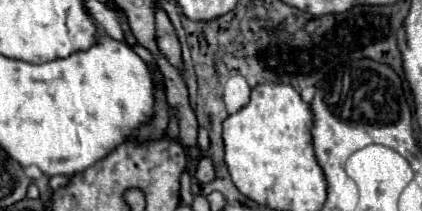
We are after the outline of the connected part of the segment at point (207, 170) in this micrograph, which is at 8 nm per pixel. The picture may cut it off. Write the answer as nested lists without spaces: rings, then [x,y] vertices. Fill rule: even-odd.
[[[204,156],[204,158],[200,160],[200,164],[198,164],[198,172],[196,172],[196,178],[198,178],[200,182],[212,182],[212,180],[214,180],[214,176],[216,176],[216,172],[214,172],[212,160],[210,160],[208,156]]]

